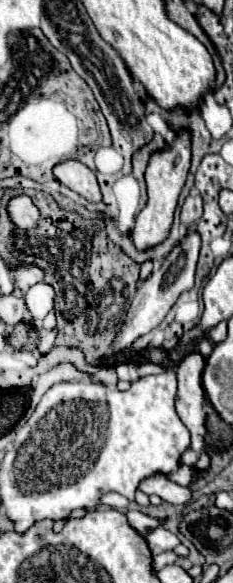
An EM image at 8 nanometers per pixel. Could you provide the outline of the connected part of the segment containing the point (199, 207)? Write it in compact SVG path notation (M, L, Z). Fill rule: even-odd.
M189 195L181 207L181 221L187 229L193 229L203 213L203 199L201 195Z

